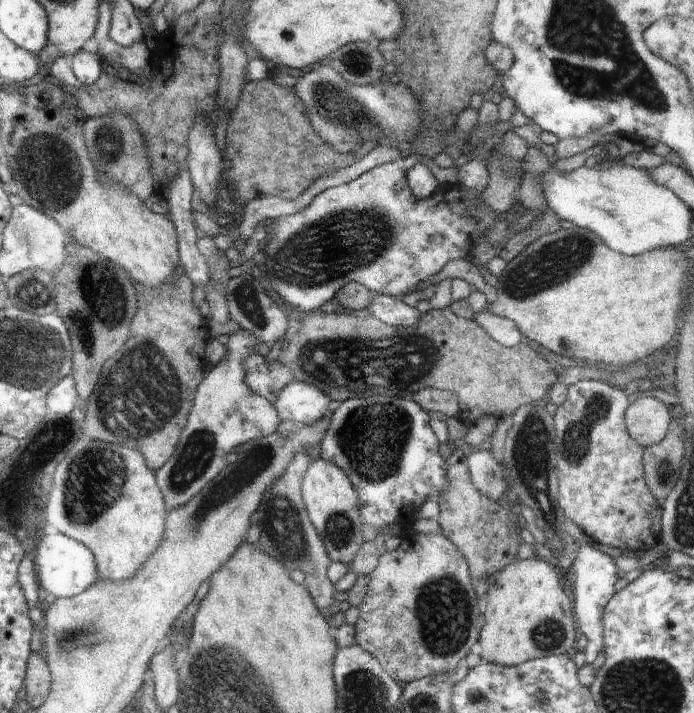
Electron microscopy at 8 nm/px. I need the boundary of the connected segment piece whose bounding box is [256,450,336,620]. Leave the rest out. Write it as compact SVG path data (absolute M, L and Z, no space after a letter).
M305 450L299 451L282 477L265 493L256 512L260 517L257 524L260 529L260 540L257 545L259 550L266 552L271 558L276 558L286 571L300 570L306 575L305 582L314 598L314 604L322 610L322 614L328 620L332 617L329 607L334 601L332 596L336 590L327 576L330 558L322 545L321 537L309 520L301 496L302 478L309 467L310 457Z

